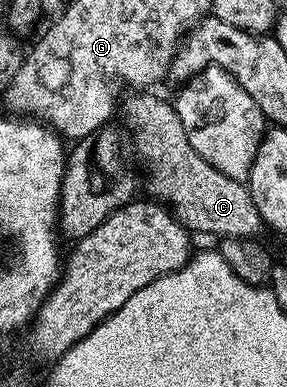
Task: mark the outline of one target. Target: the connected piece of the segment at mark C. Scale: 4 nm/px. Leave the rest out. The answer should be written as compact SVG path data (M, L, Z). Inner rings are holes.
M141 90L129 94L133 96L126 95L123 100L125 124L133 135L133 148L141 159L143 184L149 187L148 195L168 206L190 233L210 232L216 238L231 240L260 237L263 223L249 193L248 183L227 178L223 170L215 170L215 166L211 166L211 162L191 146L187 130L183 130L183 122L179 122L179 114L172 103L153 94L149 90Z

